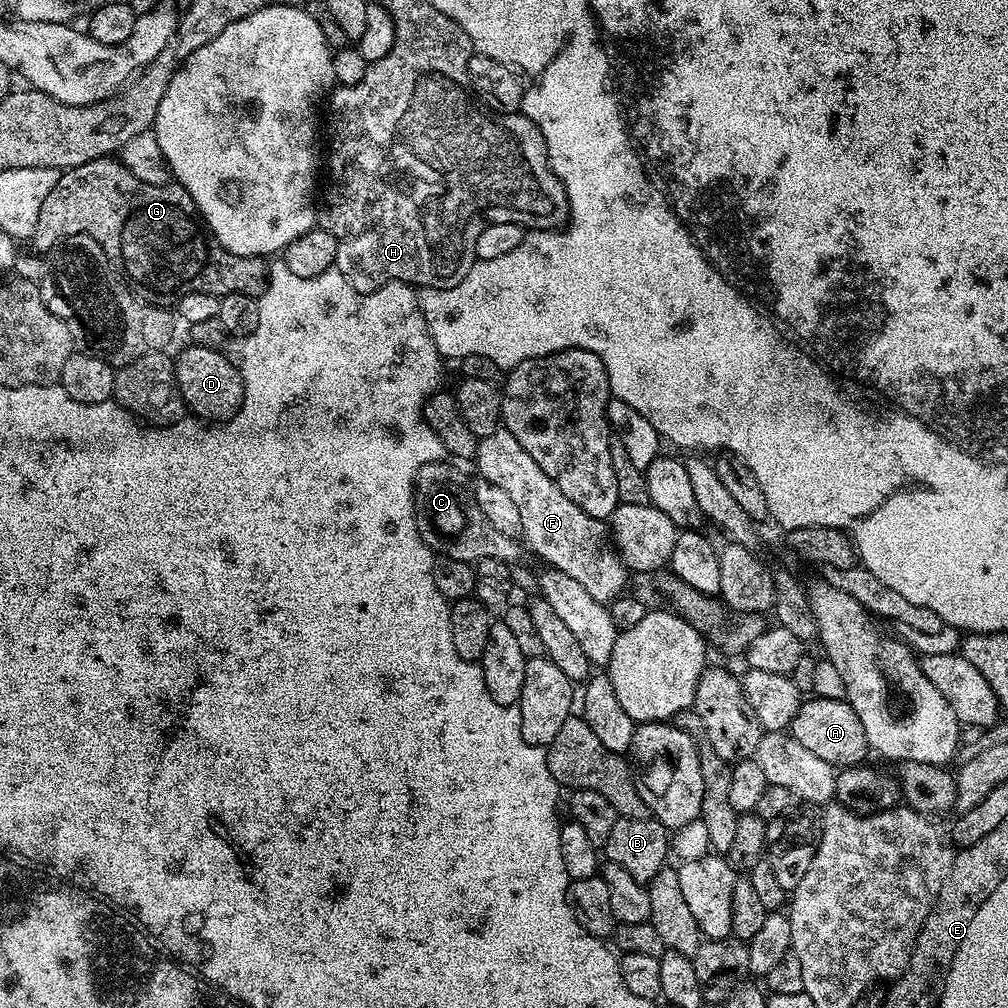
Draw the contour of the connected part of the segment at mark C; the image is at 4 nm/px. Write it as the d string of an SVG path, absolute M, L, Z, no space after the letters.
M448 462L422 466L416 475L416 519L420 526L420 537L433 553L459 560L475 562L482 558L498 558L498 562L508 565L521 559L520 548L513 537L502 534L495 526L490 526L486 514L472 493L472 484L464 481L464 476Z

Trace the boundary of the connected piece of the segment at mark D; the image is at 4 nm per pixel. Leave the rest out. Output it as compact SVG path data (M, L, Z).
M187 346L176 360L174 379L180 396L184 399L185 409L193 417L204 422L223 422L232 419L244 401L244 383L239 367L232 364L223 355L223 351L214 348Z

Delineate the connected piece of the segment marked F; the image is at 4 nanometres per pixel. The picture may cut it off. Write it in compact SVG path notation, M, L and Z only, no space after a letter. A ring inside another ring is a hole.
M501 426L494 434L483 437L477 443L474 465L480 473L479 479L494 482L510 494L510 499L518 505L522 514L524 527L523 539L541 556L547 567L557 568L562 574L570 574L570 578L578 578L590 598L605 606L611 605L617 596L625 591L624 583L630 579L630 573L616 552L612 542L610 528L605 521L595 520L586 514L522 450L522 442L514 438L507 428Z

